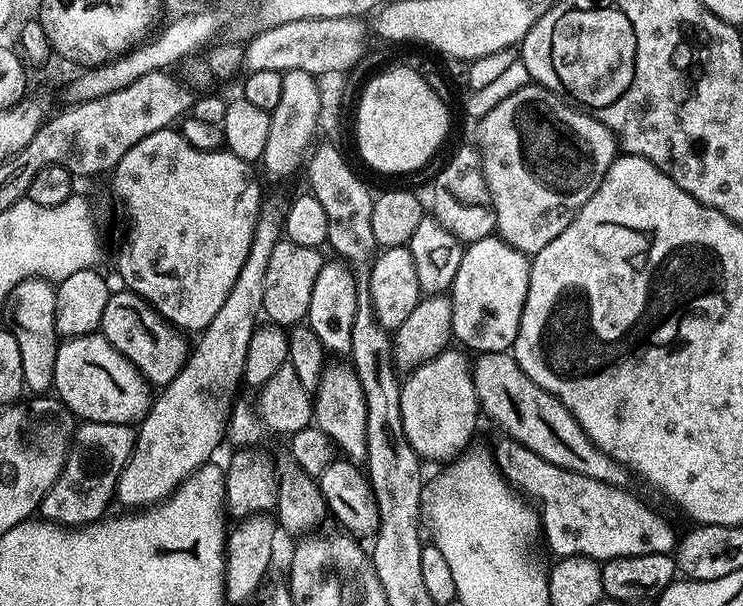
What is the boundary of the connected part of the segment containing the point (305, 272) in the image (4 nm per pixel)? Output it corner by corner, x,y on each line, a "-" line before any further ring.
287,238
276,241
270,253
270,262
266,262
266,282
262,290
262,312
271,323
277,326
296,326
307,321
314,282
326,263
324,254
319,248
298,246
298,242
290,242

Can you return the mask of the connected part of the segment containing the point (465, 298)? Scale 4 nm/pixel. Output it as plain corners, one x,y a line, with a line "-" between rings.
499,235
487,236
465,247
462,266
458,266
458,274
454,274
450,289
454,310
452,334
465,344
465,349
473,348
476,354
511,349
518,338
531,269
531,259

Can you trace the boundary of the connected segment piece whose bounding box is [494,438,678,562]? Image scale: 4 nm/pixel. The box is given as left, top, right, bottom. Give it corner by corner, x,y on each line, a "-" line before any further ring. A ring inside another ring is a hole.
500,438
494,447
494,461
497,471
517,493
525,497
533,496
540,503
540,520
544,523
544,536
548,539
548,548
553,552
553,557
584,557
603,562
642,554
669,554
677,547
678,536
672,533
671,526
621,487
562,470
516,440
507,438

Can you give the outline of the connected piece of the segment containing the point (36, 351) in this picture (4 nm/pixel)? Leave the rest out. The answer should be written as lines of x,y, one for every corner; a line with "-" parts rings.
41,277
24,279
14,286
2,305
2,312
8,330
14,334
21,351
22,374
25,387
38,394
51,389
54,378
54,363
57,361
57,350
60,335
56,329
56,290
55,285

